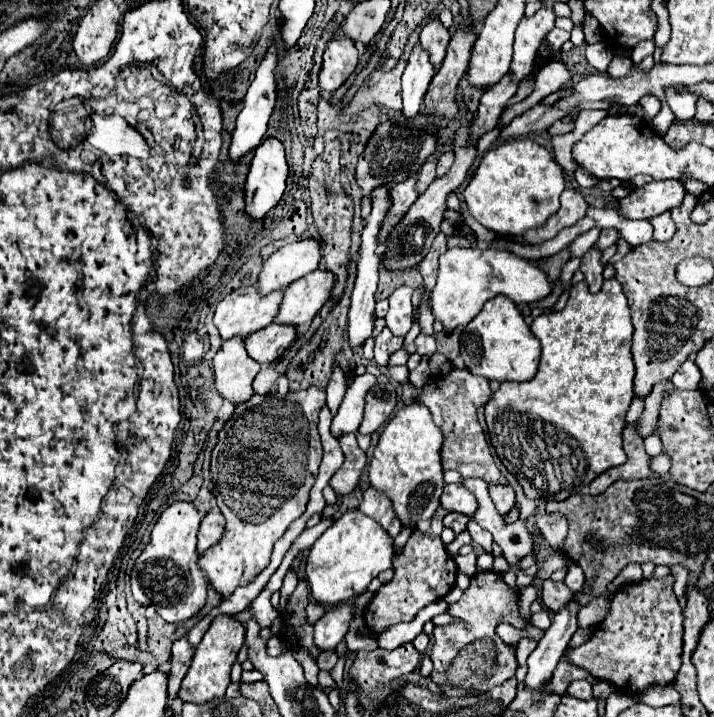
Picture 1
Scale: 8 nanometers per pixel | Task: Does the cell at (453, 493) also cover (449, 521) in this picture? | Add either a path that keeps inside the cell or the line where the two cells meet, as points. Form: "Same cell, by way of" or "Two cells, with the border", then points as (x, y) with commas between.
Two cells, with the border (449, 512), (457, 512), (461, 515), (466, 515), (472, 518)

